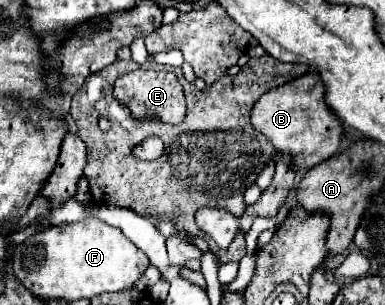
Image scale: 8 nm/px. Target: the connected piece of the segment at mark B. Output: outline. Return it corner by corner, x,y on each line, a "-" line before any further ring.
308,72
308,74
296,78
296,80
288,82
288,84
282,84
282,86
278,86
278,88
274,88
274,90
268,90
268,92
256,102
256,106
254,106
254,110
252,110
252,126
254,126
256,130
260,130
260,132
274,144
274,148
276,148
278,152
282,152
282,154
292,154
294,166
304,168
304,170
316,166
318,162
328,160
330,156
334,156
334,154
342,148
340,136
344,138
344,134
346,134
346,130
344,130
342,122
338,120
338,116
326,106
326,102
324,102
324,92
326,92
326,88
324,88
324,82
320,80
320,74
318,74
318,72

